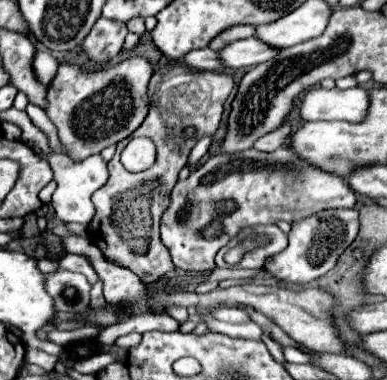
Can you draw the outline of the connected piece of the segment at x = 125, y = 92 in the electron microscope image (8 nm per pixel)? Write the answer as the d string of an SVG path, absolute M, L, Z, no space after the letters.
M132 56L114 66L102 66L94 72L60 64L46 92L46 116L56 126L66 154L74 162L80 162L92 154L100 154L106 146L128 138L148 114L146 88L150 78L152 66L140 56Z

